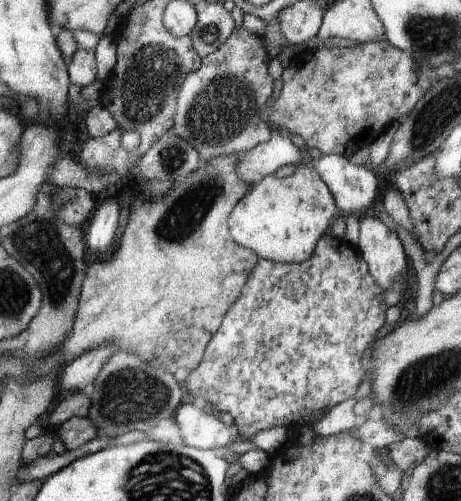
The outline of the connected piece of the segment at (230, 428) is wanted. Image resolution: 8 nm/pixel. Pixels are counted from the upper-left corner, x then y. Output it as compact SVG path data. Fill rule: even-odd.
M190 401L178 407L175 421L183 433L185 445L199 449L216 450L241 439L235 425L225 425L218 415Z

